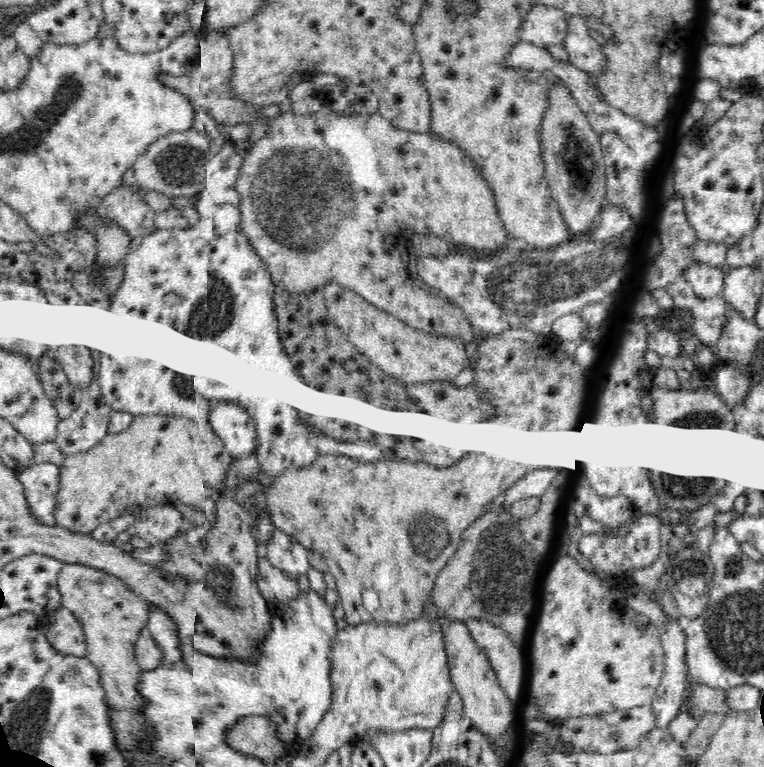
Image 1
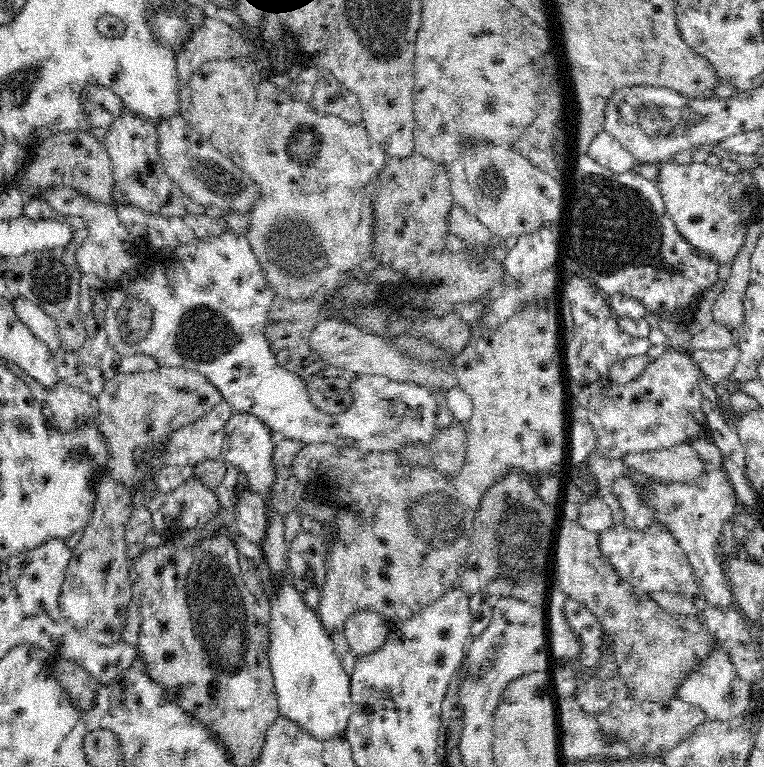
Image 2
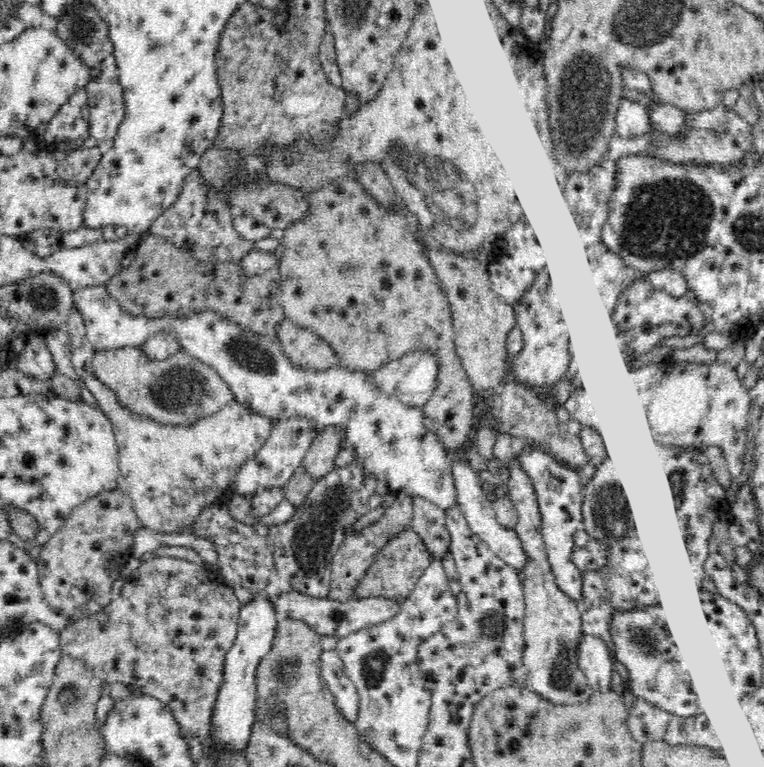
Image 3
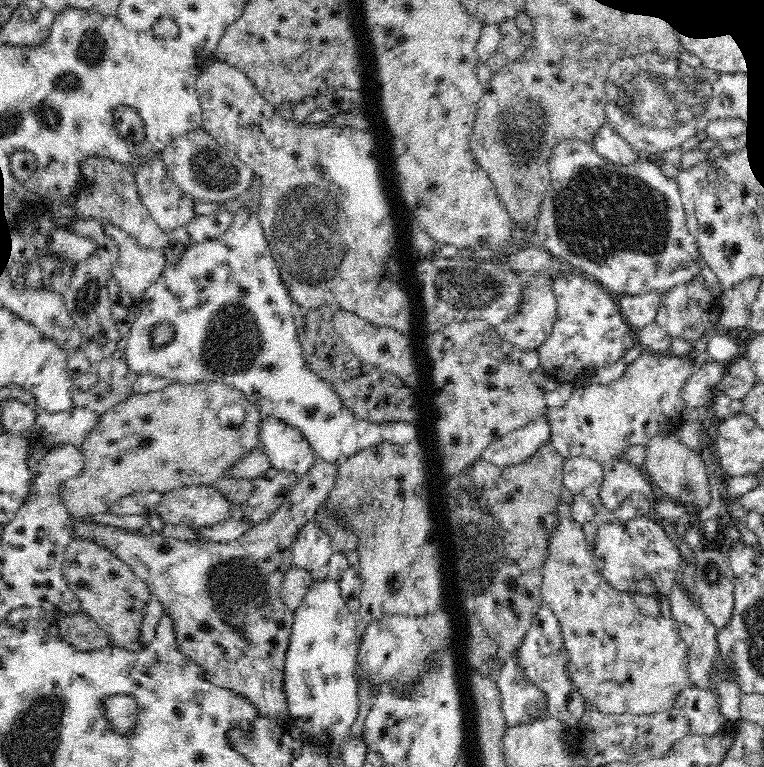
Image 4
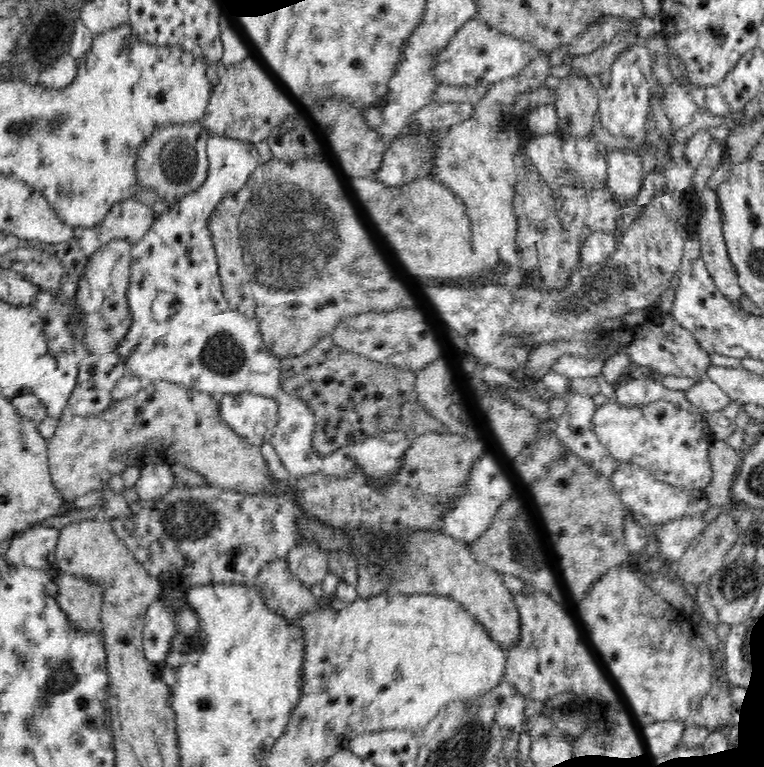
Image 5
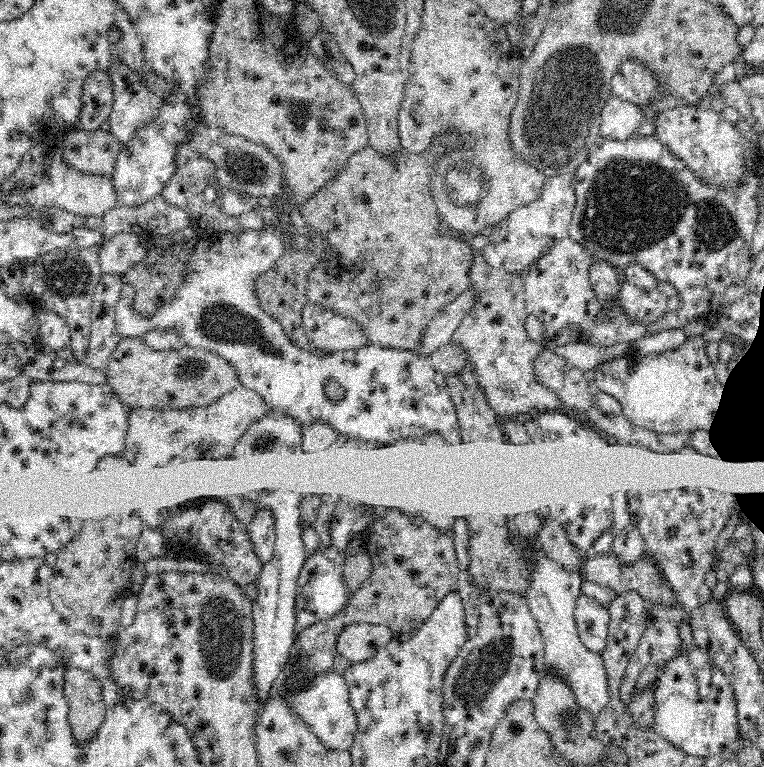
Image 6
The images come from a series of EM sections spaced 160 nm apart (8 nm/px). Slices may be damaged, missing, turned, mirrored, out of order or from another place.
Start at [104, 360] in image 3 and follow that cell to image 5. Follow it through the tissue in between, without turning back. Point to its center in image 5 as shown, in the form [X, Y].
[163, 423]

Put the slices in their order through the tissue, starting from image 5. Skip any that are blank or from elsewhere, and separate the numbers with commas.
5, 1, 4, 2, 6, 3

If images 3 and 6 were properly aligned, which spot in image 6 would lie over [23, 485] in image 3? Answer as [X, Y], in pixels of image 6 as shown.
[31, 458]

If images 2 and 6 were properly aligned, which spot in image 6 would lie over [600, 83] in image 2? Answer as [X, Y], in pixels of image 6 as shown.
[612, 55]

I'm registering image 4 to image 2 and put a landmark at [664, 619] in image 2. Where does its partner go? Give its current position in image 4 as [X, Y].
[640, 626]

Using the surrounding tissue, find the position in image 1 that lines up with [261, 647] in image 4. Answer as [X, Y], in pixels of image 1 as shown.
[258, 643]

